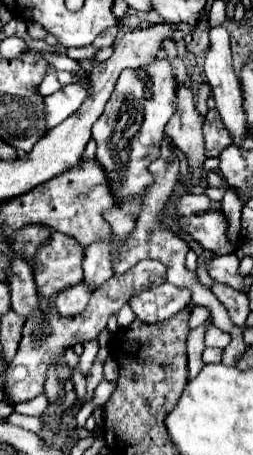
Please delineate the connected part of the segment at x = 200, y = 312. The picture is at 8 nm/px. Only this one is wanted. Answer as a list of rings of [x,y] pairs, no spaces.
[[[195,305],[189,319],[190,330],[203,324],[208,318],[210,318],[210,310],[207,307]]]

